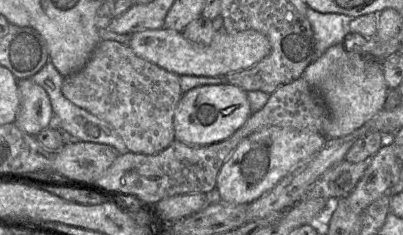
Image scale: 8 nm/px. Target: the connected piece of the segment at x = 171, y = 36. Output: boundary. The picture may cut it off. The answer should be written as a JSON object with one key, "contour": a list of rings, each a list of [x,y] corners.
{"contour":[[[166,28],[150,29],[131,34],[128,47],[136,56],[168,72],[178,76],[196,77],[225,77],[227,74],[249,69],[267,57],[271,51],[267,37],[255,30],[246,30],[237,33],[227,33],[225,30],[217,30],[212,42],[207,46],[203,46],[185,39],[180,32]]]}

